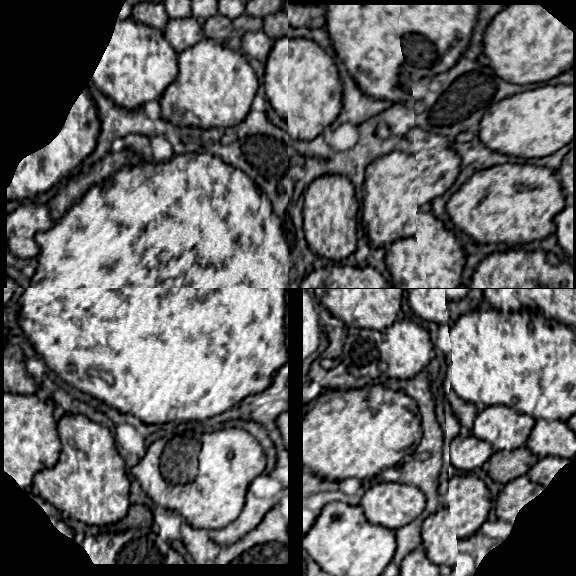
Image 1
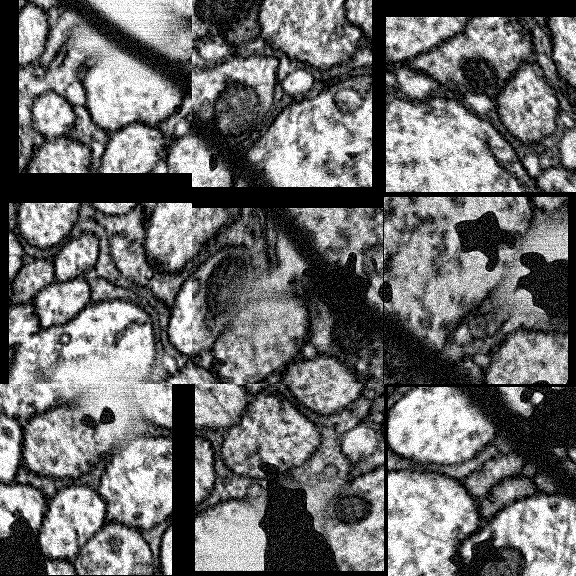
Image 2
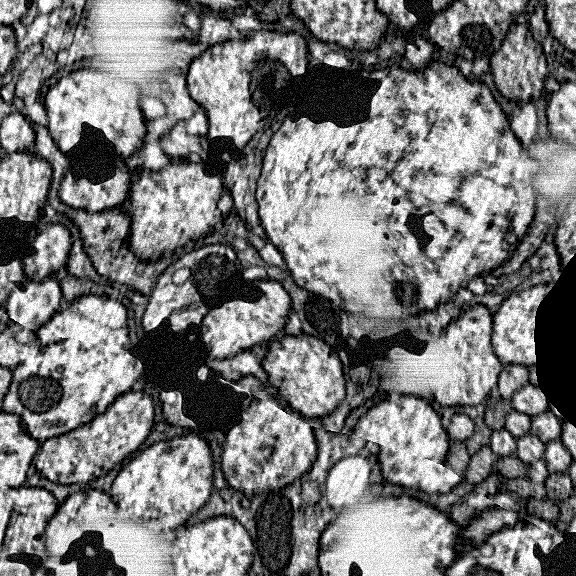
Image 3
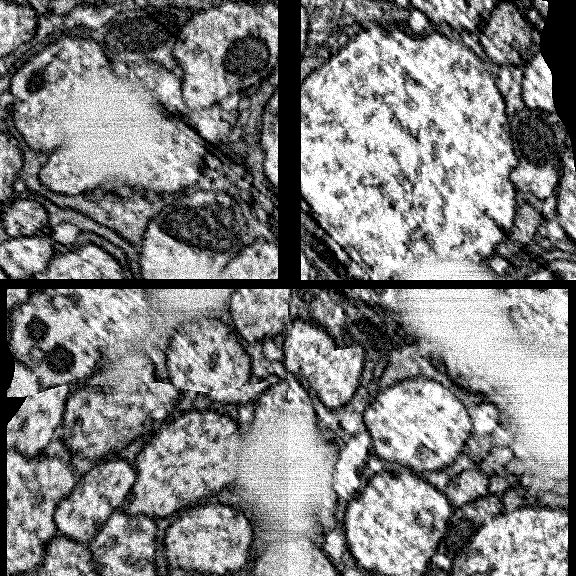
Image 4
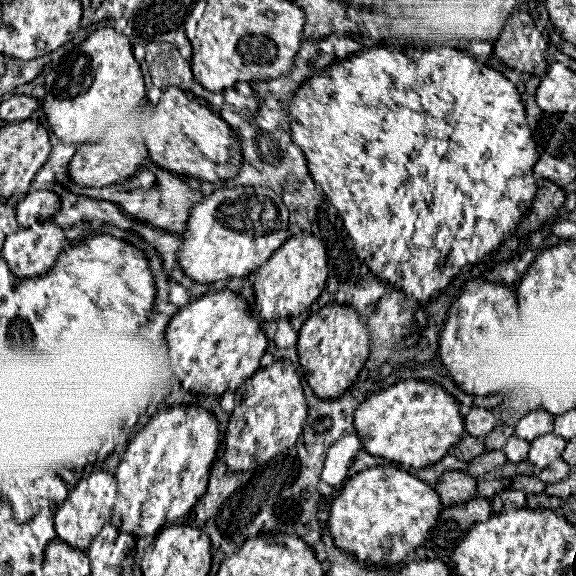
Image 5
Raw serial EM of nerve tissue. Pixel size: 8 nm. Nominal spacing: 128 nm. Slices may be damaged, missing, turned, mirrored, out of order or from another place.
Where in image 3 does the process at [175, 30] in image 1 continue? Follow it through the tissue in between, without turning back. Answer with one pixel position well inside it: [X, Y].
[513, 378]

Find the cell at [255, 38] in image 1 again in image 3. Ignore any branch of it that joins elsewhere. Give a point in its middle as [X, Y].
[461, 428]

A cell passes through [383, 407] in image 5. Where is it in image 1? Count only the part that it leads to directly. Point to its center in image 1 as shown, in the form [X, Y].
[296, 84]

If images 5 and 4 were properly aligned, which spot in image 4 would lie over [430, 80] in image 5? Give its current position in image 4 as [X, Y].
[418, 63]

